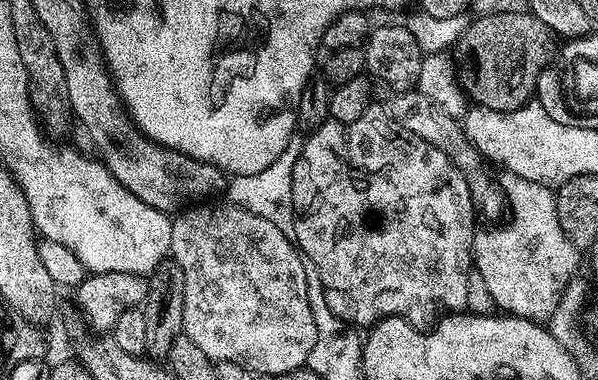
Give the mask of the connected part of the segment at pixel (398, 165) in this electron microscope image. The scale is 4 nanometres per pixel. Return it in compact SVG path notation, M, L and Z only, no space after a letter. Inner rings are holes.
M370 112L364 114L354 122L335 122L328 120L323 125L304 139L303 166L309 169L309 182L317 195L313 198L313 207L309 214L303 213L294 224L295 245L308 261L315 264L321 278L331 284L337 290L345 285L353 286L353 316L357 320L358 327L372 327L384 318L404 318L413 328L429 328L434 325L446 312L461 312L467 307L467 284L469 276L474 269L473 264L473 236L475 225L475 211L471 192L467 188L465 175L455 164L451 164L449 157L439 148L427 144L419 136L412 134L407 128L403 128L389 117L388 113Z

